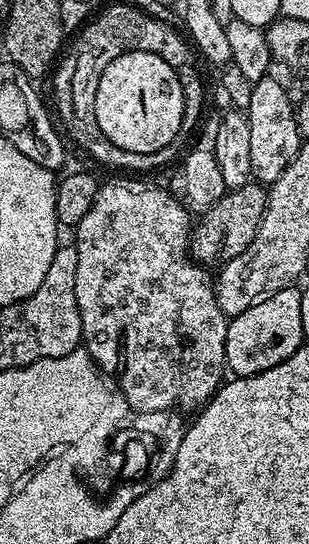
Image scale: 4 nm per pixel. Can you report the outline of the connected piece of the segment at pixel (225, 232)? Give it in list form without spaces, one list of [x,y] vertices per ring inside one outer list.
[[[251,181],[240,188],[227,190],[213,206],[205,210],[195,222],[189,236],[189,252],[192,259],[204,265],[217,261],[225,262],[246,251],[246,247],[257,234],[258,223],[265,213],[267,188],[259,182]]]

